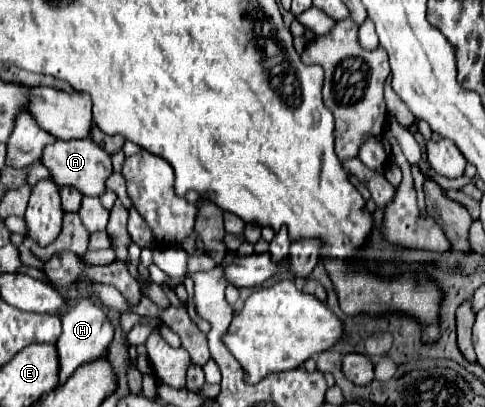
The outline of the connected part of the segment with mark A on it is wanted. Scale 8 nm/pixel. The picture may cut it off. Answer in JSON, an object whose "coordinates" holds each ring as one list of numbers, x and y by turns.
{"coordinates":[[90,137,86,139,70,139,70,141,54,141,52,145,46,145,42,163,50,169,54,183,60,185,72,185,72,187,60,187,62,197,62,209,64,211,78,211,82,203,82,195,102,195,106,191,106,179,112,175,112,159,110,155,100,149]]}

